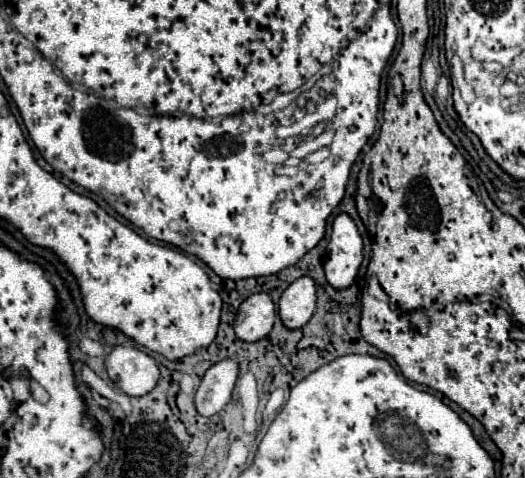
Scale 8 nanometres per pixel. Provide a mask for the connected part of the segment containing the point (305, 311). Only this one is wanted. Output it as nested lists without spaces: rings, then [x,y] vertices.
[[[300,277],[280,297],[280,319],[288,329],[304,327],[316,309],[316,287],[310,277]]]

